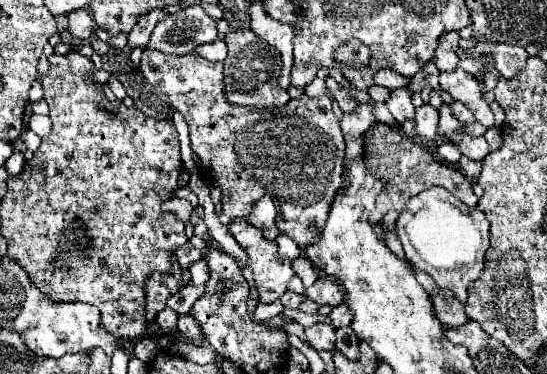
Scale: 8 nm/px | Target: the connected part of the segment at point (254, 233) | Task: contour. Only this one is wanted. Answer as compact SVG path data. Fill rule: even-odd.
M233 219L231 225L229 225L229 231L237 239L241 249L245 249L245 253L247 253L247 263L253 269L253 281L255 281L261 303L277 301L287 291L289 279L295 275L293 269L291 269L291 261L277 253L277 243L275 241L267 241L263 237L263 233L259 233L259 229L255 229L253 225L247 225L245 219Z

